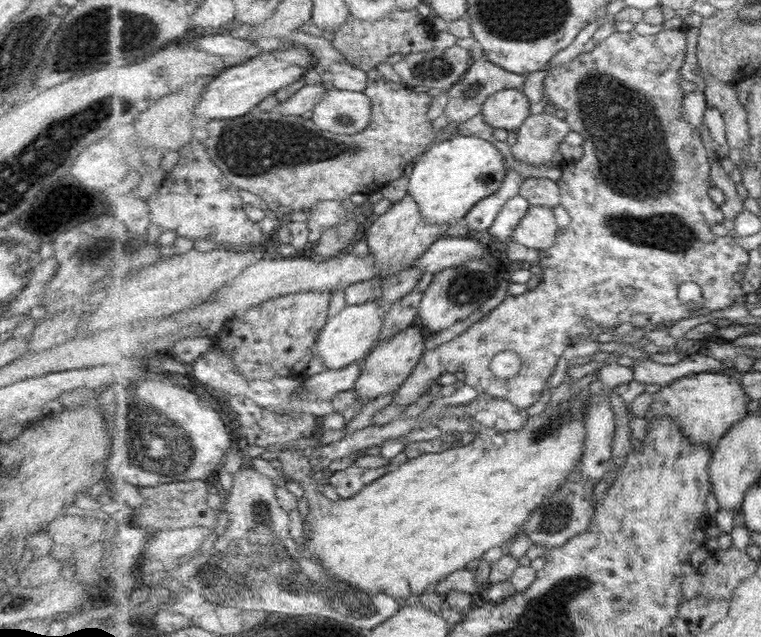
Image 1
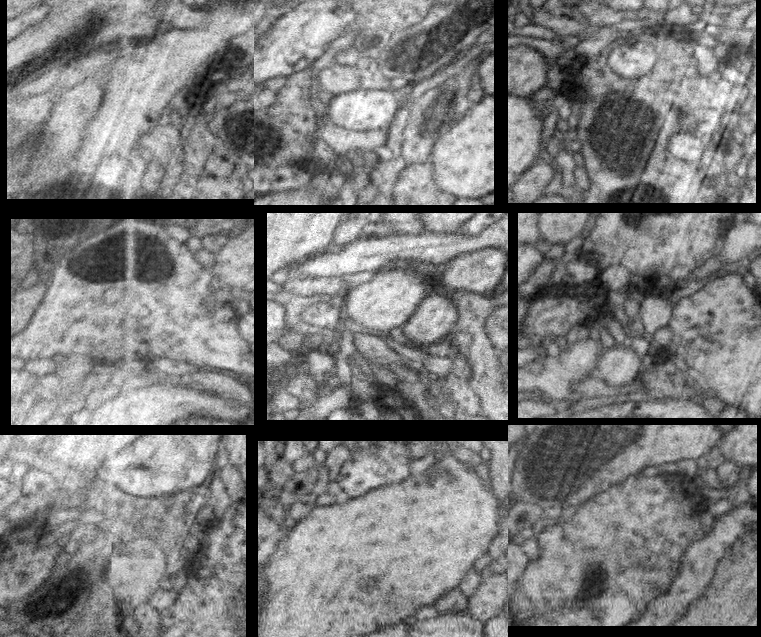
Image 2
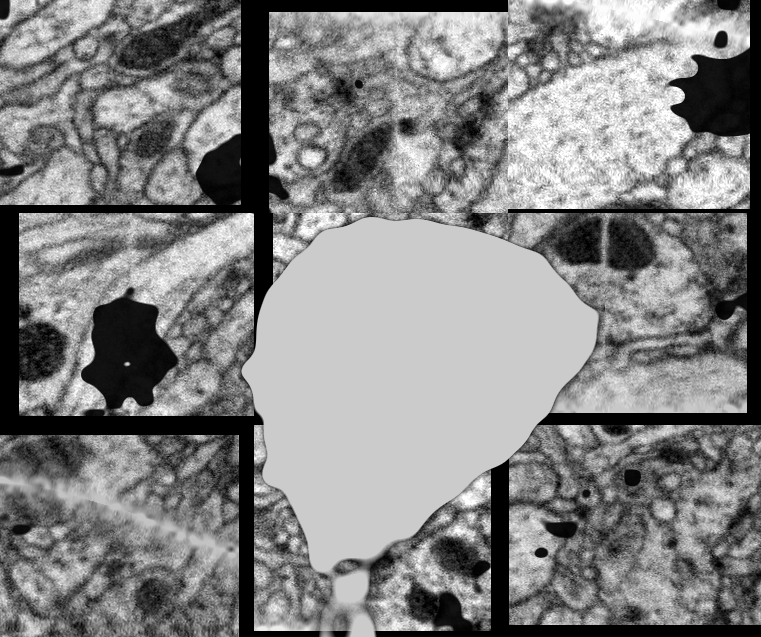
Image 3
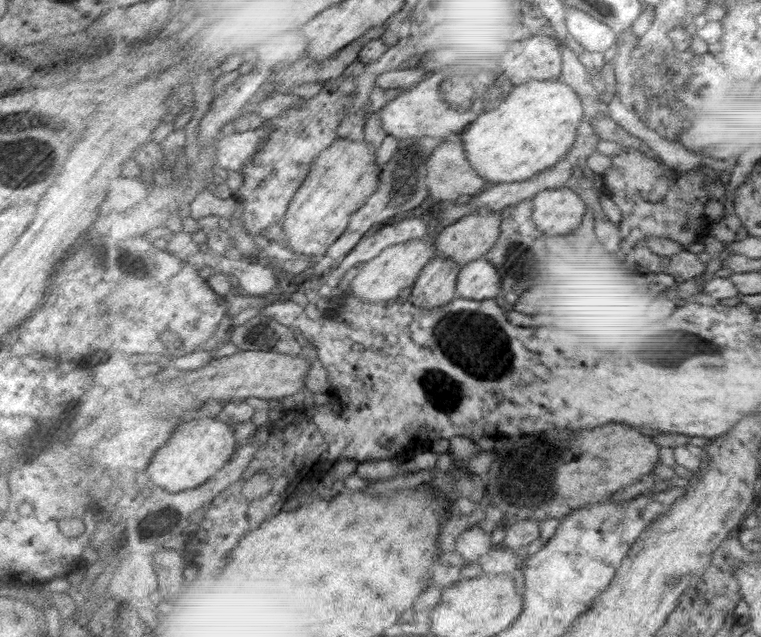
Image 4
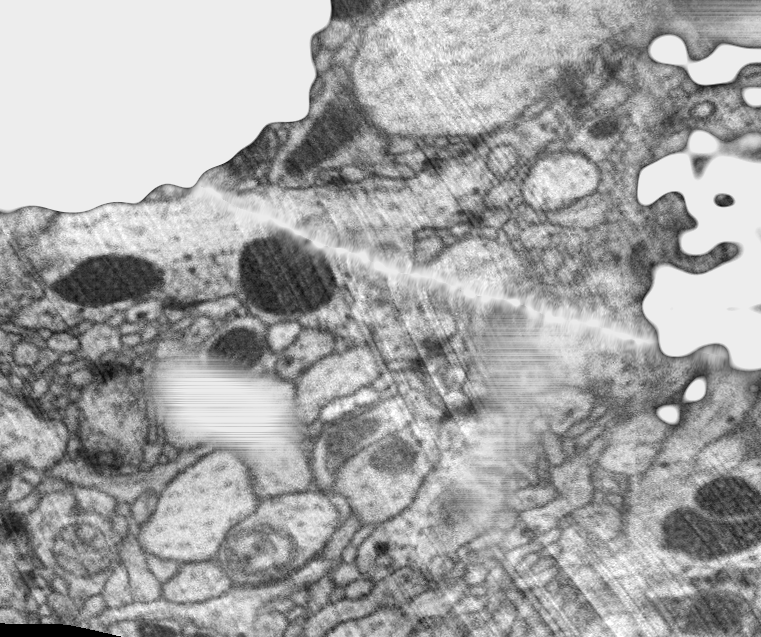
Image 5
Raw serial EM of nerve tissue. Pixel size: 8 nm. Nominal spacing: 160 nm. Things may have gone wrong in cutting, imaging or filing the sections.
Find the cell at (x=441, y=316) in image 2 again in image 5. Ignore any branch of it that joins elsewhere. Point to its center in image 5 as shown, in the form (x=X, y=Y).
(x=288, y=362)

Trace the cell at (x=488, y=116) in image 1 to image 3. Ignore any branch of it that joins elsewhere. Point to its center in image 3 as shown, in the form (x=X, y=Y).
(x=535, y=483)

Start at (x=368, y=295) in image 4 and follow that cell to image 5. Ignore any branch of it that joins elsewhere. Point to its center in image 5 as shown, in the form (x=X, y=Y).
(x=336, y=374)

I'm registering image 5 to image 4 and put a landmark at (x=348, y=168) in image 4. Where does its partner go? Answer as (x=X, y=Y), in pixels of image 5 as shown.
(x=390, y=478)

